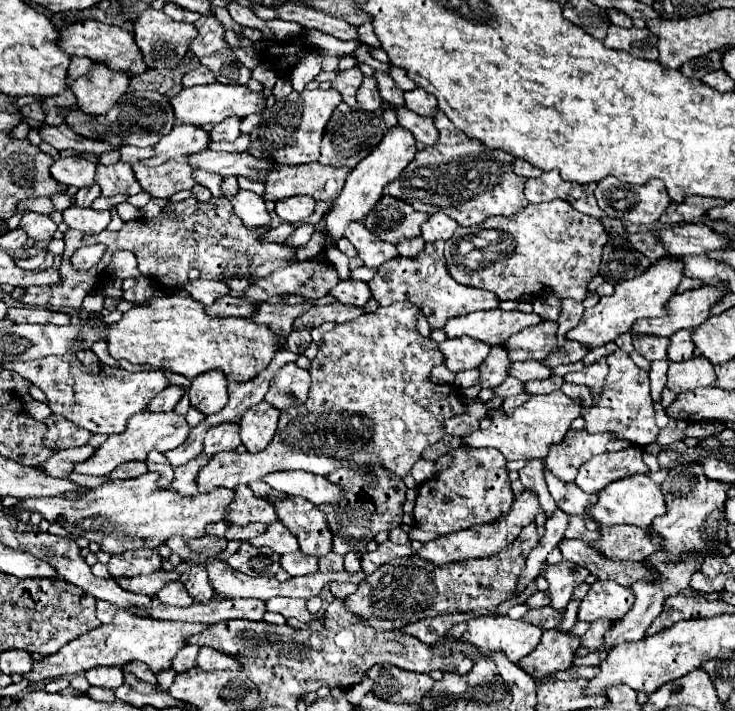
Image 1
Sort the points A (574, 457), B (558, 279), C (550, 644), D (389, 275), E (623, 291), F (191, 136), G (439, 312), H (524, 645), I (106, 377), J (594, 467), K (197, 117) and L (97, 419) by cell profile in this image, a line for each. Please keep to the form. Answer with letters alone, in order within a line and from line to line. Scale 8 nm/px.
A
B
C
D G
E
F
H
I L
J
K

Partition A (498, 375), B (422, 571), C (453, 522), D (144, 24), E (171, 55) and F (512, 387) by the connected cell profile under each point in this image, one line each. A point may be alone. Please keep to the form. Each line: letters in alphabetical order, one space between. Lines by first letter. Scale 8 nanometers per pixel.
A
B
C
D E
F

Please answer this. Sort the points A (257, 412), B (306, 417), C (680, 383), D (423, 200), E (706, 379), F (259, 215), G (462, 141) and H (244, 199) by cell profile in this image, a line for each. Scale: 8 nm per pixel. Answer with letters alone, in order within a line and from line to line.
A
B
C E
D G
F H

